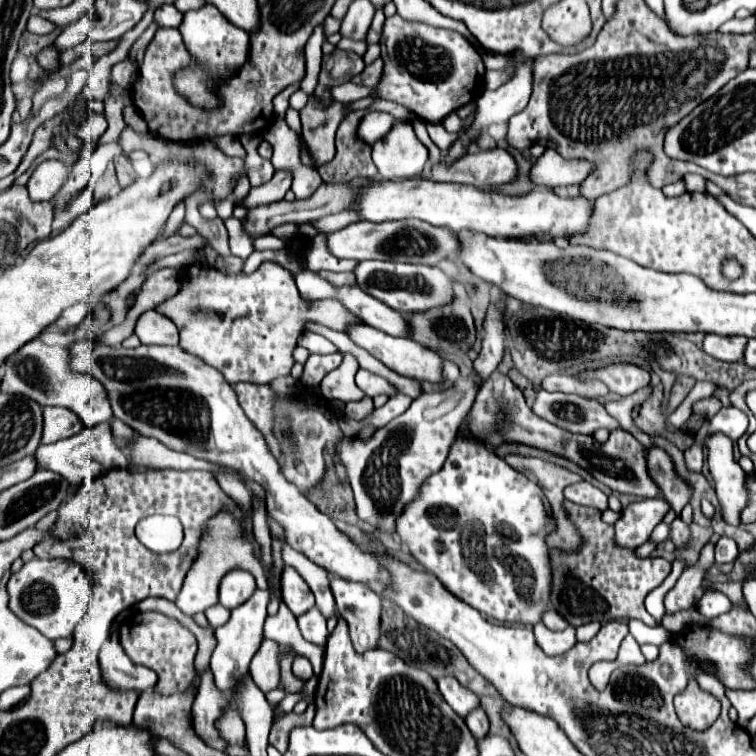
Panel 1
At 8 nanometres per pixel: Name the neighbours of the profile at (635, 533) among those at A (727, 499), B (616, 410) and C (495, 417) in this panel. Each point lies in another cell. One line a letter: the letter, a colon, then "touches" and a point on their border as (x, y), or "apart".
A: apart
B: apart
C: touches (649, 497)

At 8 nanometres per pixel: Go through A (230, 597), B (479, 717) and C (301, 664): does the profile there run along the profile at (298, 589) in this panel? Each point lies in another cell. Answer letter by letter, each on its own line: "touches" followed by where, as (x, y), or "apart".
A: apart
B: apart
C: apart

